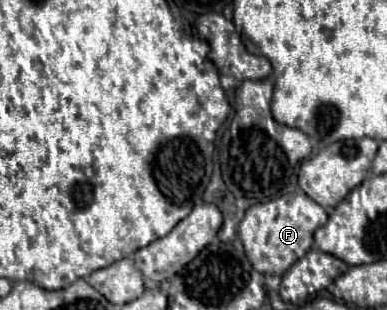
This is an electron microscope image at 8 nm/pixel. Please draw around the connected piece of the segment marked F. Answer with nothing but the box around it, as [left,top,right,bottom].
[237,194,327,276]

